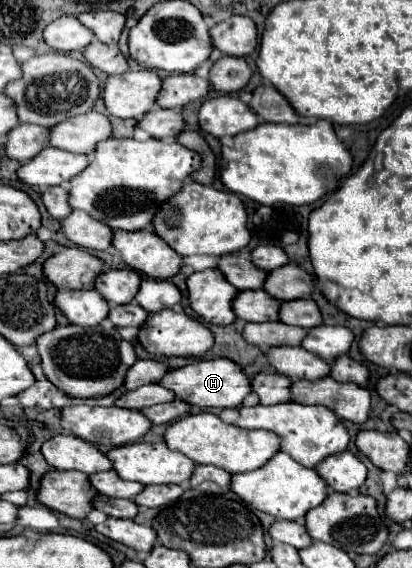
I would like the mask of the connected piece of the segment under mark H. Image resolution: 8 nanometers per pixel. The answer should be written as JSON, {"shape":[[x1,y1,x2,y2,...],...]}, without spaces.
{"shape":[[225,357,203,359,203,361,195,361,191,365,185,365,181,369,173,369,161,379,161,385,175,391,177,397,181,397,183,401,187,401,191,405,219,407,219,409,239,407,243,397,247,393,251,393,251,381,245,375,245,369,241,365,237,365,235,361,225,359]]}

